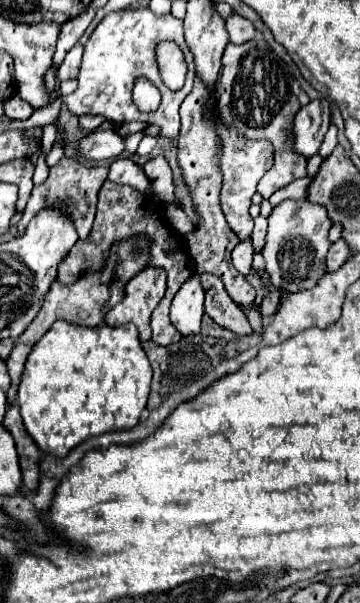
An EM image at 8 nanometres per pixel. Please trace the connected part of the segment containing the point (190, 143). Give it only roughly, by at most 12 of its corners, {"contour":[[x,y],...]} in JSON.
{"contour":[[196,75],[180,107],[178,165],[200,223],[186,233],[198,273],[228,295],[256,291],[232,265],[238,235],[220,209],[220,137]]}

